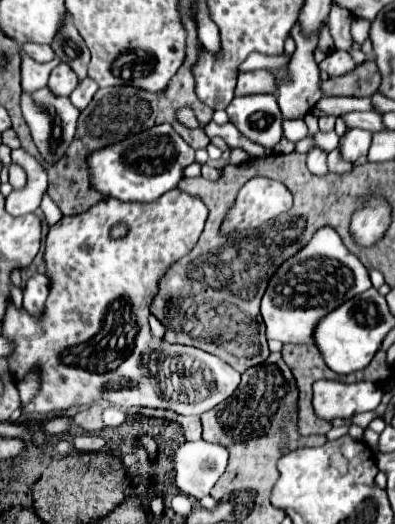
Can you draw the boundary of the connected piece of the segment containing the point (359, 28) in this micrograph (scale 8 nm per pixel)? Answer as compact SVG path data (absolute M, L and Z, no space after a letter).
M352 20L352 30L350 30L350 34L352 34L352 40L356 42L356 44L362 44L366 38L368 38L368 30L370 30L370 22L366 22L366 20Z

